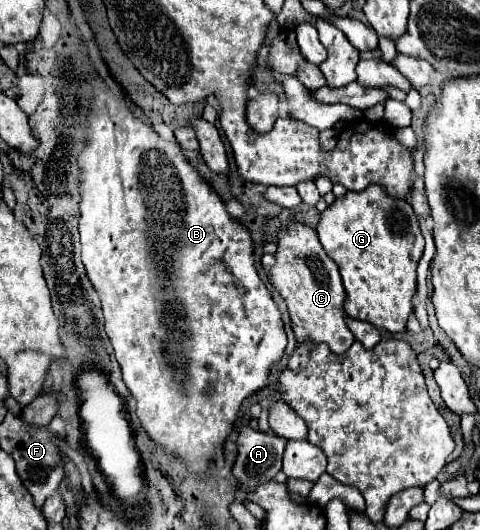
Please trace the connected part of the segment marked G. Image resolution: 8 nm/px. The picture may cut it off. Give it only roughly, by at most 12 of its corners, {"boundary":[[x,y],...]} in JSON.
{"boundary":[[349,190],[317,236],[347,316],[403,332],[425,246],[411,204]]}

